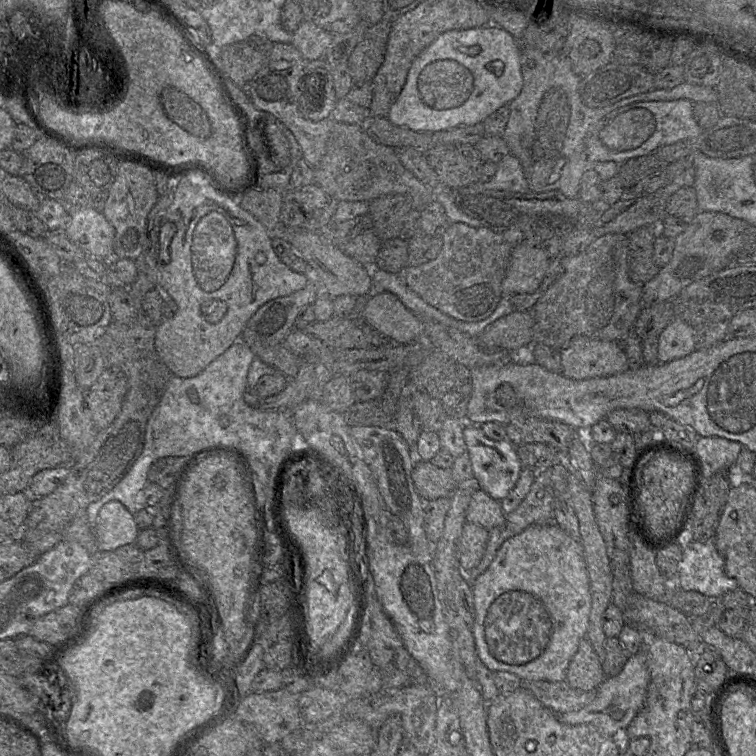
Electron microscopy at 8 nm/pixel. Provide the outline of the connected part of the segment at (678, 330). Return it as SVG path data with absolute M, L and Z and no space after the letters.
M675 317L658 336L658 361L682 358L695 350L695 329Z

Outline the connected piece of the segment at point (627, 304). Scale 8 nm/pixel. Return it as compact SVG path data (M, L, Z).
M611 233L596 238L584 251L577 255L563 256L561 274L529 310L534 318L532 344L544 344L560 350L574 336L578 335L614 341L625 338L631 333L642 310L643 285L632 281L629 276L628 253L628 235Z

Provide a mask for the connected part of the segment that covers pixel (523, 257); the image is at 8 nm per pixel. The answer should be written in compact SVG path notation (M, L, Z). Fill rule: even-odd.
M520 244L511 250L502 282L502 296L535 292L540 286L550 259L540 247Z

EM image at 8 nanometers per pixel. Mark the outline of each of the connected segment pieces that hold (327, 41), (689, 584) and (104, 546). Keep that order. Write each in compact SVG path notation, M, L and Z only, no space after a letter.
M307 19L301 22L292 36L292 44L300 51L305 60L323 58L333 40L332 33Z
M714 537L706 542L691 542L683 550L683 557L676 575L676 586L685 591L699 592L711 600L719 598L726 592L736 590L739 588L738 583L734 578L730 578L725 574L724 563L724 558L715 546Z
M118 501L103 505L94 525L97 549L111 551L136 542L139 529L129 510Z

